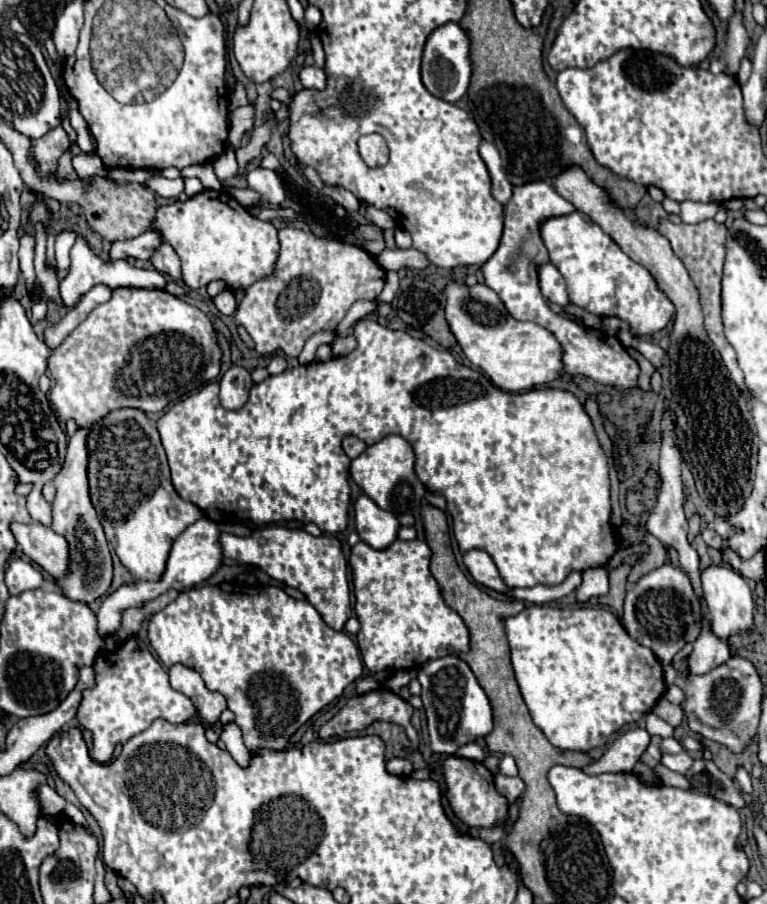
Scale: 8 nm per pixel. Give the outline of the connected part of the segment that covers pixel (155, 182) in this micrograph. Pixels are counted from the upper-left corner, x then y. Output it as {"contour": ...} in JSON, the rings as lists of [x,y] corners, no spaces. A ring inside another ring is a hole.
{"contour":[[[157,176],[149,179],[145,185],[165,198],[178,198],[184,191],[184,182],[181,178],[171,180]]]}

